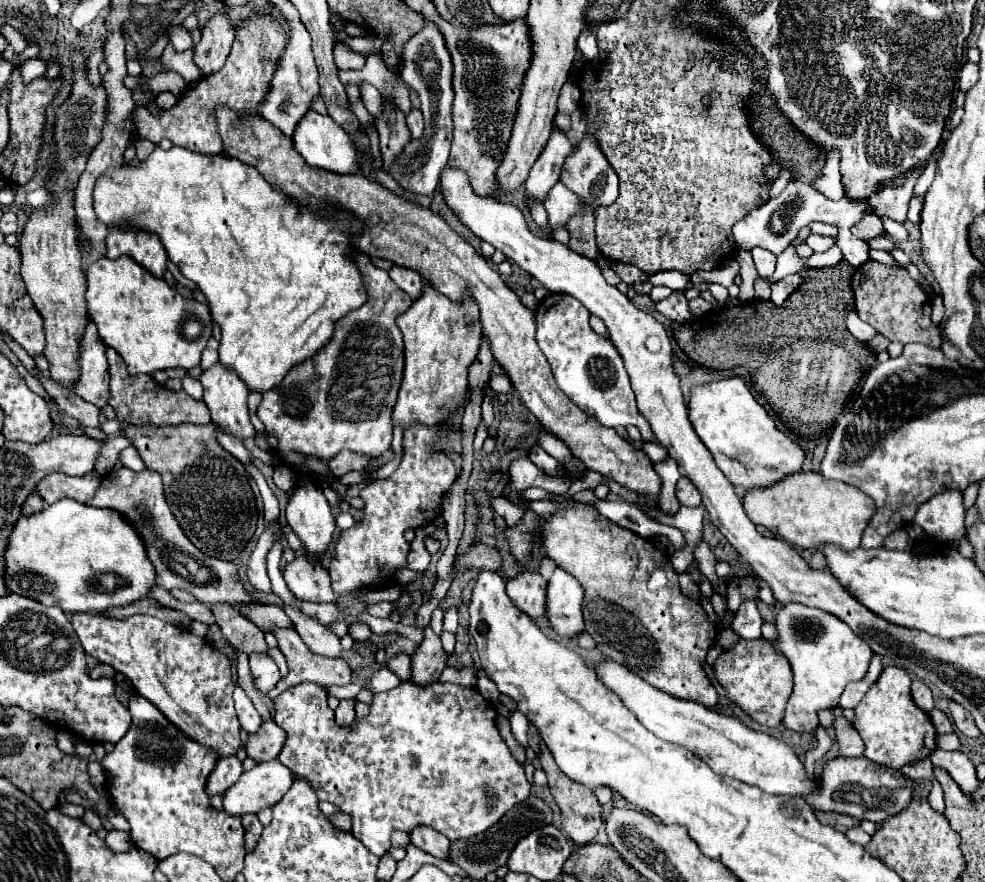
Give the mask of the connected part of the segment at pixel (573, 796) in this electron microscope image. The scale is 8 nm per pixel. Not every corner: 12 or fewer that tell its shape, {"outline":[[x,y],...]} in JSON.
{"outline":[[541,744],[565,834],[585,846],[603,822],[593,790],[573,784]]}

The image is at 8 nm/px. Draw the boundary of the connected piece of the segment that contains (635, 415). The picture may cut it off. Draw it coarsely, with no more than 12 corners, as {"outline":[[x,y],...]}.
{"outline":[[565,294],[535,310],[559,388],[603,426],[653,432],[623,360]]}

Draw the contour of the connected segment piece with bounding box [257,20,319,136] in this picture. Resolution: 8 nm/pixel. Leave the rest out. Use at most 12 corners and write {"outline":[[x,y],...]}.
{"outline":[[311,36],[291,38],[257,112],[285,136],[319,96]]}

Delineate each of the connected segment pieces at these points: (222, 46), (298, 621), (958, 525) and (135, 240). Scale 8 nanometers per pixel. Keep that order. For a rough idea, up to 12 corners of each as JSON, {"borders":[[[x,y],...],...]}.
{"borders":[[[219,12],[193,48],[203,74],[225,64],[235,32]],[[283,602],[297,634],[317,654],[339,658],[339,636]],[[945,490],[913,522],[949,548],[965,536],[963,494]],[[111,228],[107,256],[129,256],[155,276],[167,270],[161,240]]]}

